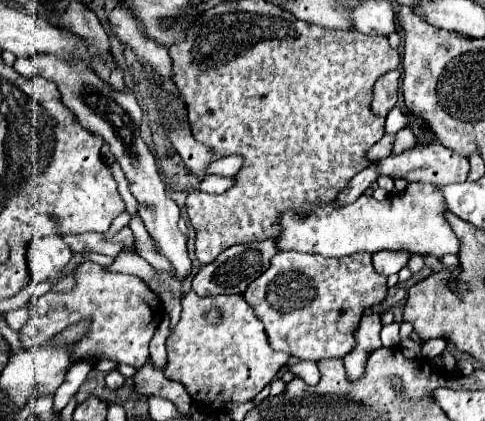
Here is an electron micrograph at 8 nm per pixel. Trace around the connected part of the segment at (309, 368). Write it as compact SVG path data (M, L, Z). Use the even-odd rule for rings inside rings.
M300 360L300 362L286 364L286 370L295 376L300 376L310 386L315 386L320 380L317 364L311 361Z

